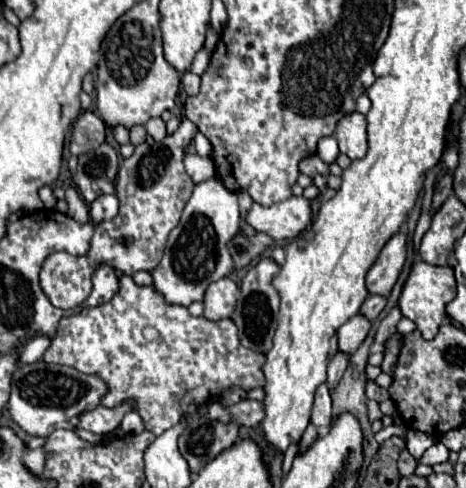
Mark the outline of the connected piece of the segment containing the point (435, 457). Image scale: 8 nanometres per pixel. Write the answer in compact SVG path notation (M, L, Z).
M437 441L437 443L433 443L425 453L423 453L423 457L419 459L419 463L423 463L423 465L435 465L435 463L443 463L443 461L447 461L449 459L449 449L441 443L441 441Z

